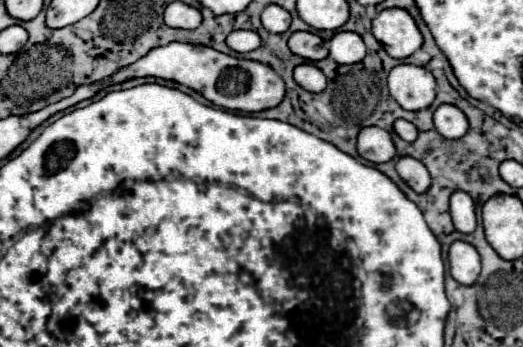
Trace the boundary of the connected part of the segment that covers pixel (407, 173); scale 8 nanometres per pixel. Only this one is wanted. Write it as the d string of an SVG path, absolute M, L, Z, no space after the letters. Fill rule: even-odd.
M402 156L396 162L396 172L416 192L426 192L430 188L430 174L428 174L426 166L420 160L412 158L412 156Z

